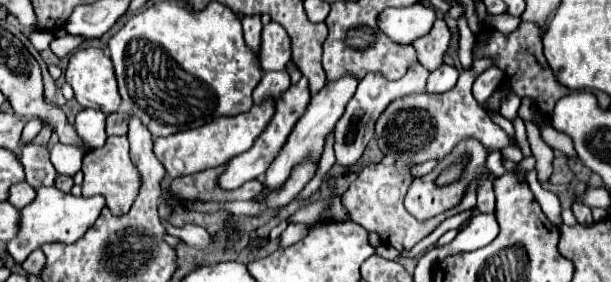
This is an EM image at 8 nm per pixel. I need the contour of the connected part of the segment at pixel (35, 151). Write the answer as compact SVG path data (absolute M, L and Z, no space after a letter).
M25 144L21 154L21 164L25 168L25 180L33 188L53 186L57 172L49 160L49 150L39 144Z

